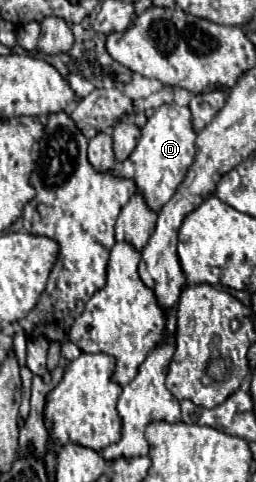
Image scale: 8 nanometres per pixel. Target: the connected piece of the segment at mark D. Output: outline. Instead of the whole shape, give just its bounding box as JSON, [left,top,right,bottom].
[117,103,197,211]

